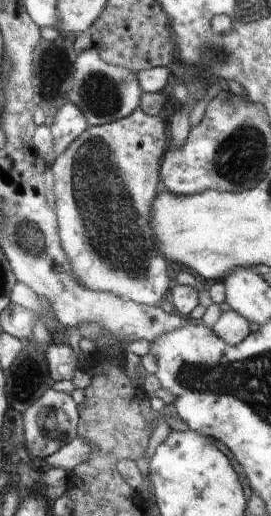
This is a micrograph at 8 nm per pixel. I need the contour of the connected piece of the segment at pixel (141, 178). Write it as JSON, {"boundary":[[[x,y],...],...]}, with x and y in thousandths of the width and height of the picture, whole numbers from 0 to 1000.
{"boundary":[[[506,211],[428,236],[332,244],[192,324],[225,467],[269,510],[269,529],[321,556],[546,593],[590,593],[587,583],[601,583],[631,545],[616,525],[624,510],[579,479],[557,409],[565,386],[579,382],[587,316],[609,281],[616,269],[594,225],[554,225]]]}

